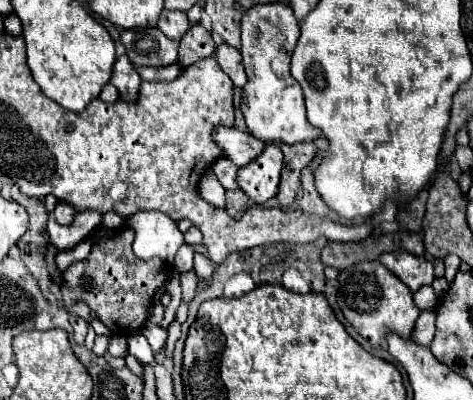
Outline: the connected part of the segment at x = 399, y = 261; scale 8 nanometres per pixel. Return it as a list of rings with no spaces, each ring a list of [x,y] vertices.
[[[408,251],[384,253],[380,257],[380,263],[386,265],[394,275],[398,275],[398,279],[402,279],[402,283],[406,283],[406,287],[412,293],[424,285],[432,285],[432,281],[434,281],[432,263],[426,261],[424,257],[416,257]]]

